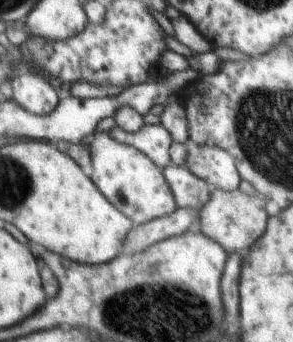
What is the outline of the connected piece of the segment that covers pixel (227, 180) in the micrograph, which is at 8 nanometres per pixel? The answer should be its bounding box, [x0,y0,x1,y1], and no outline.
[185,141,241,192]

